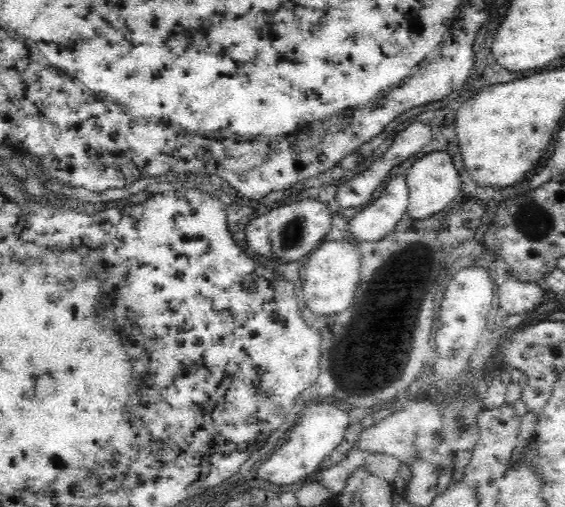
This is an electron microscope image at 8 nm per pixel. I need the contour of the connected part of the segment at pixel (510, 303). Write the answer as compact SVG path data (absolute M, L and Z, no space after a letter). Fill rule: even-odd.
M509 278L497 291L500 307L511 315L536 309L546 300L546 292L549 289L539 283L520 283L514 278Z

